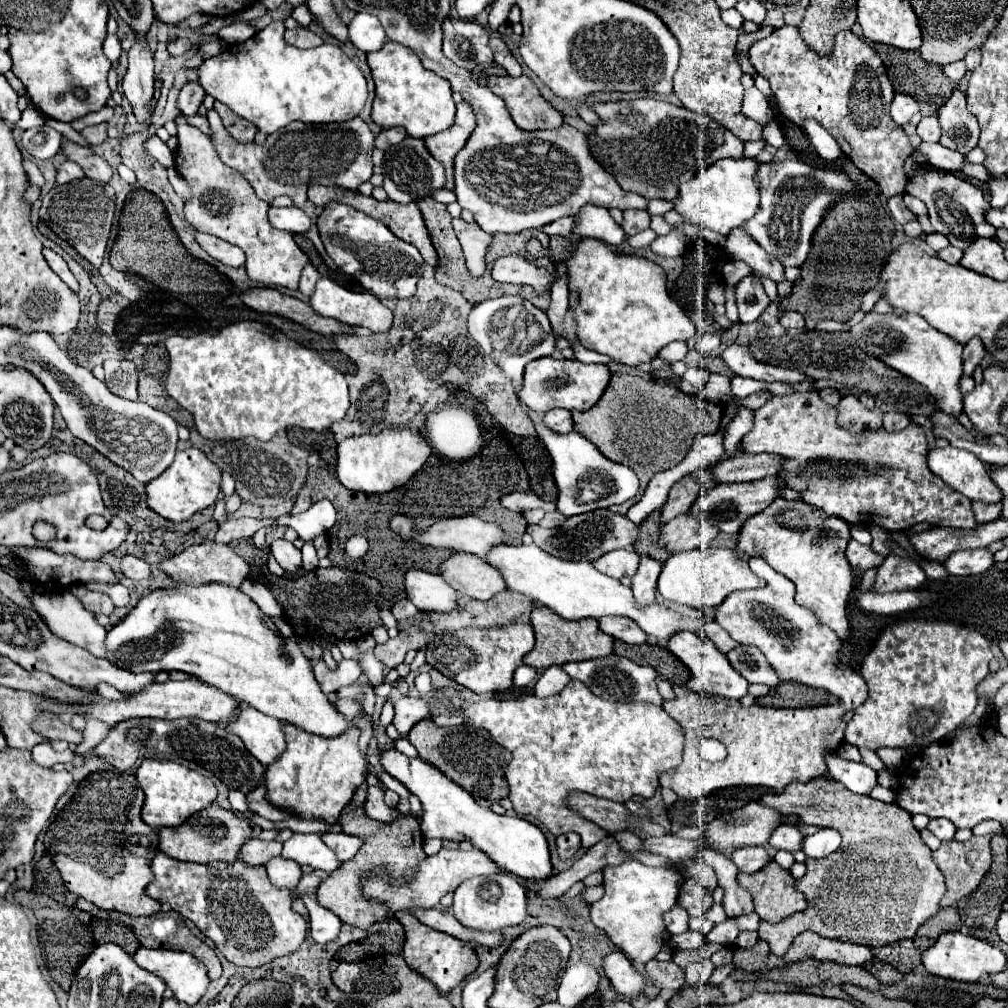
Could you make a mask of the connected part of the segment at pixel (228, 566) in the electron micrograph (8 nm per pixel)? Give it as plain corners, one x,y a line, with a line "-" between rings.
204,541
202,545
190,545
186,547
180,555
174,555
170,559
166,559
160,569
164,573
168,573
174,581
186,581
190,585
202,585
202,583
226,583
226,585
234,585
240,587
248,575
250,575
250,565
246,559
242,559
228,543
218,543
218,541

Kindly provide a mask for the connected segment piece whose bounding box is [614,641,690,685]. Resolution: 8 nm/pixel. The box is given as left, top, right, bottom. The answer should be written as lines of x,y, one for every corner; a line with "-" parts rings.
624,641
614,643
614,653
620,657
626,657
638,665
650,665
656,669
658,675
668,679
670,683
686,685
690,681
690,671
674,657
666,647
660,645
626,645

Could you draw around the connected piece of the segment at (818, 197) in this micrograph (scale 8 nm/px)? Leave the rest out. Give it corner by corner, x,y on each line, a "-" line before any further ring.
802,161
762,163
756,171
756,181
760,189
760,209
742,229
746,229
754,241
762,243
766,253
776,257
784,267
800,267
806,263
814,229
818,229
822,217
826,217
826,209
830,209
842,193
850,193
850,189
866,191
844,173
816,169

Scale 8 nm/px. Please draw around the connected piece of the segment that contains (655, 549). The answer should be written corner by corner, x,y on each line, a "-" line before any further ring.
654,511
654,517
650,515
642,525
640,525
640,537
638,543
642,545
642,549
654,559
658,561
666,561
670,557
668,551
664,551
664,547
660,547
660,535
662,535
662,523
660,523
660,511

